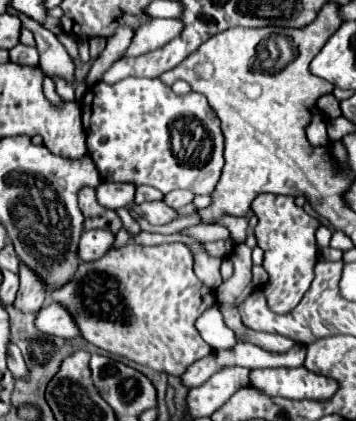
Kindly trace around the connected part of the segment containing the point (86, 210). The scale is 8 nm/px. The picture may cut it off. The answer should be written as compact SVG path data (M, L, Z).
M80 188L78 192L78 204L86 218L86 230L90 228L110 228L112 232L118 232L122 228L122 220L116 214L116 210L104 208L96 200L96 188Z

